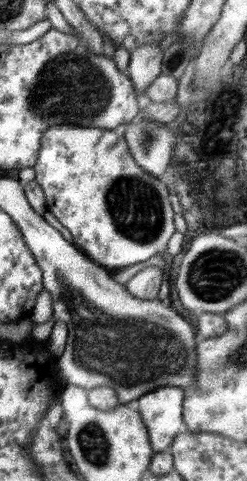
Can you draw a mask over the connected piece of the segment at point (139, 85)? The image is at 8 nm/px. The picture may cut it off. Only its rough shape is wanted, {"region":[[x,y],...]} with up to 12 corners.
{"region":[[164,49],[130,52],[127,74],[136,95],[161,73]]}

